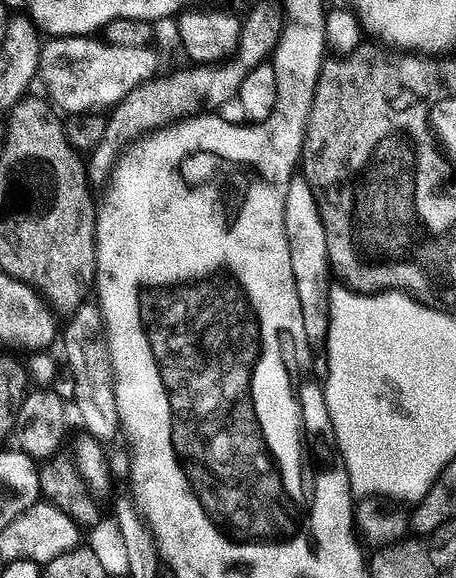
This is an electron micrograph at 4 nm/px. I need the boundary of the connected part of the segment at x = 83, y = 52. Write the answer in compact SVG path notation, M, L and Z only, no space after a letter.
M90 35L56 36L42 41L37 76L40 81L43 79L46 99L64 113L99 110L95 108L107 110L126 98L138 84L156 75L155 56L151 51L150 47L113 46Z

